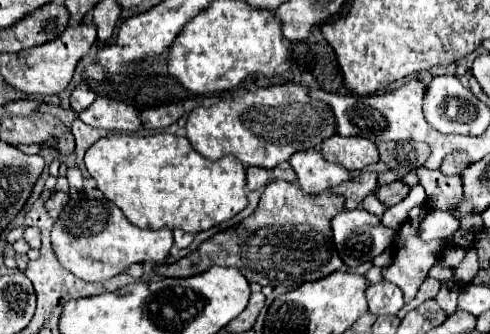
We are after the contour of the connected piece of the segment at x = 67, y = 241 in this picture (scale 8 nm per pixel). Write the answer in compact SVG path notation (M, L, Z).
M100 189L72 191L68 205L60 211L52 229L52 249L58 261L84 281L106 281L126 271L132 263L164 261L174 245L170 229L140 229L104 197Z

